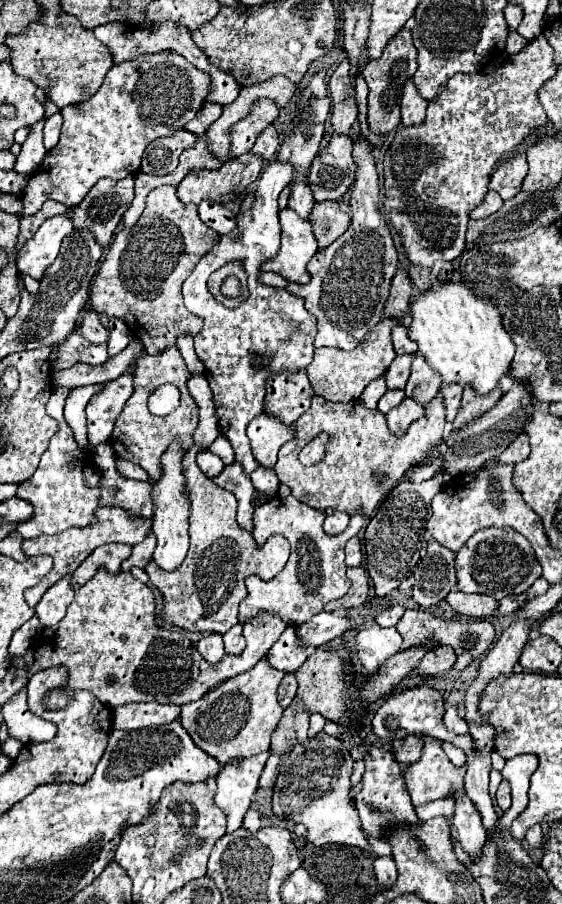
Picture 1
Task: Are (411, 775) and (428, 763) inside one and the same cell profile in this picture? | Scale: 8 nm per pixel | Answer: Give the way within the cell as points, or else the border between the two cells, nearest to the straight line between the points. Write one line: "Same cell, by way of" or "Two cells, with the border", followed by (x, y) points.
Same cell, by way of (419, 770)

